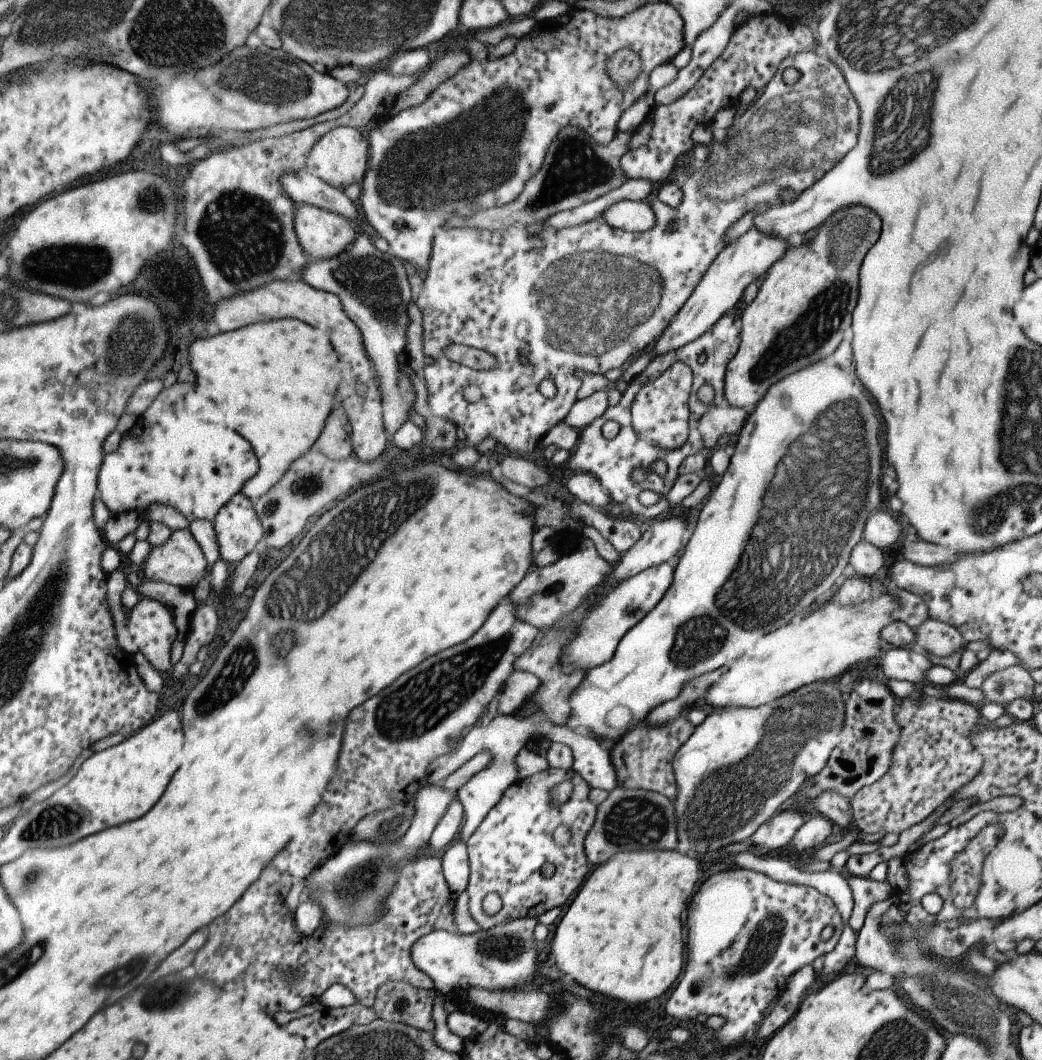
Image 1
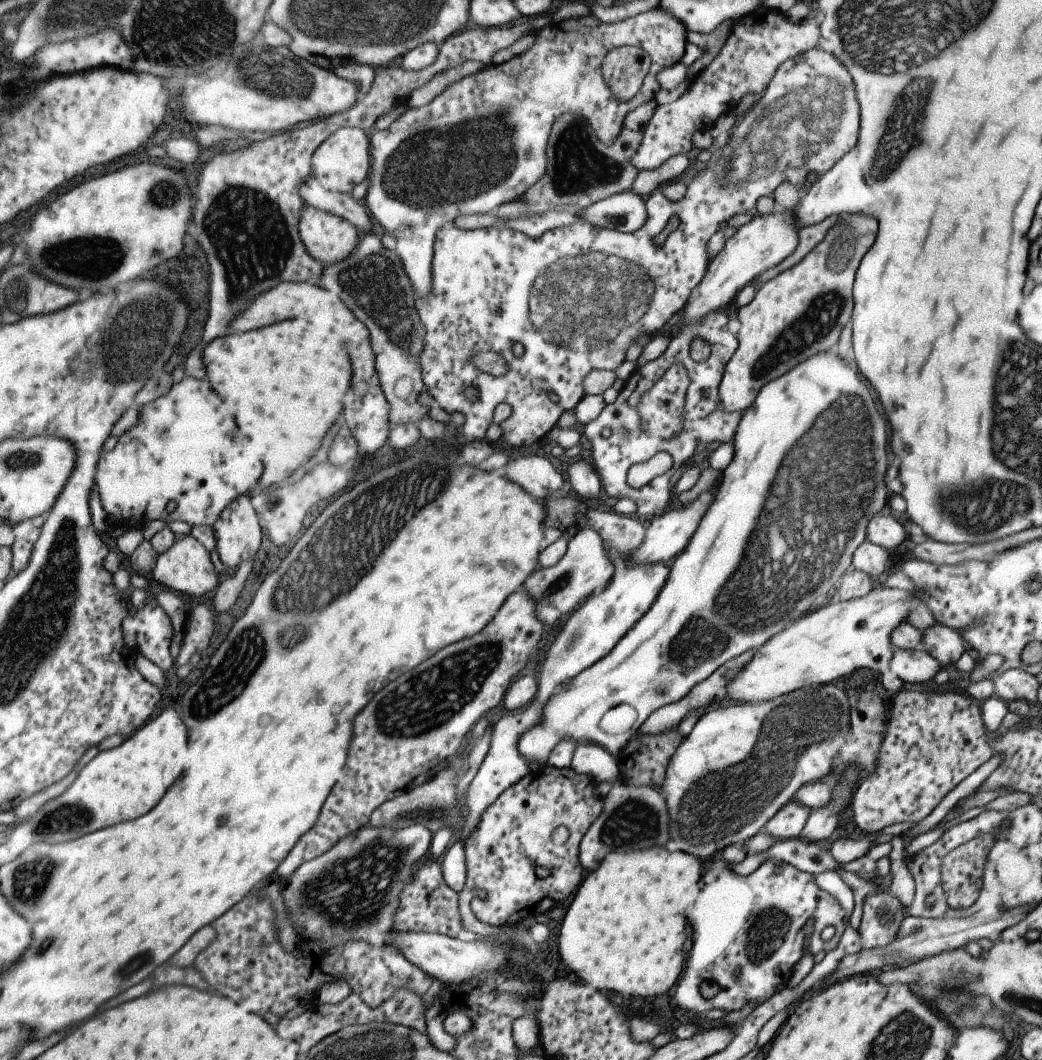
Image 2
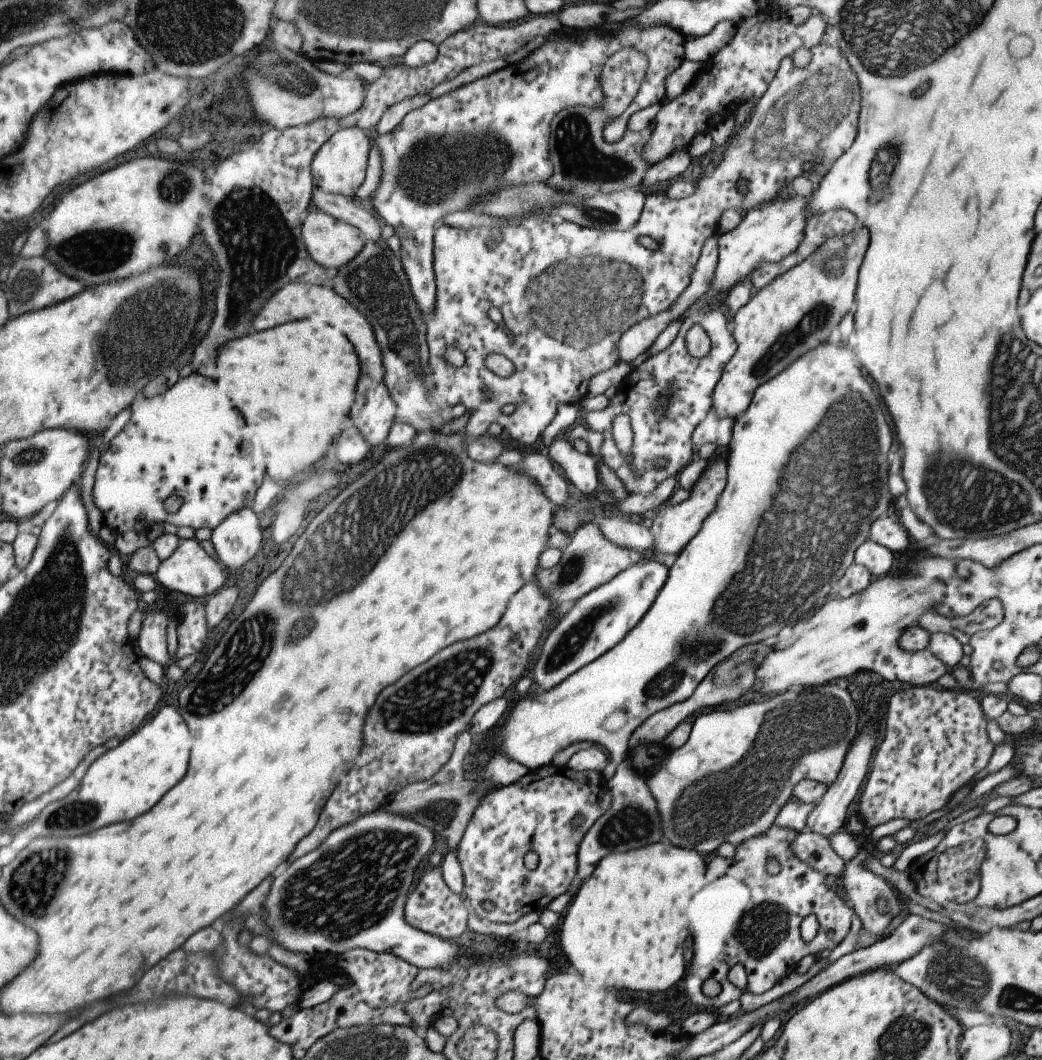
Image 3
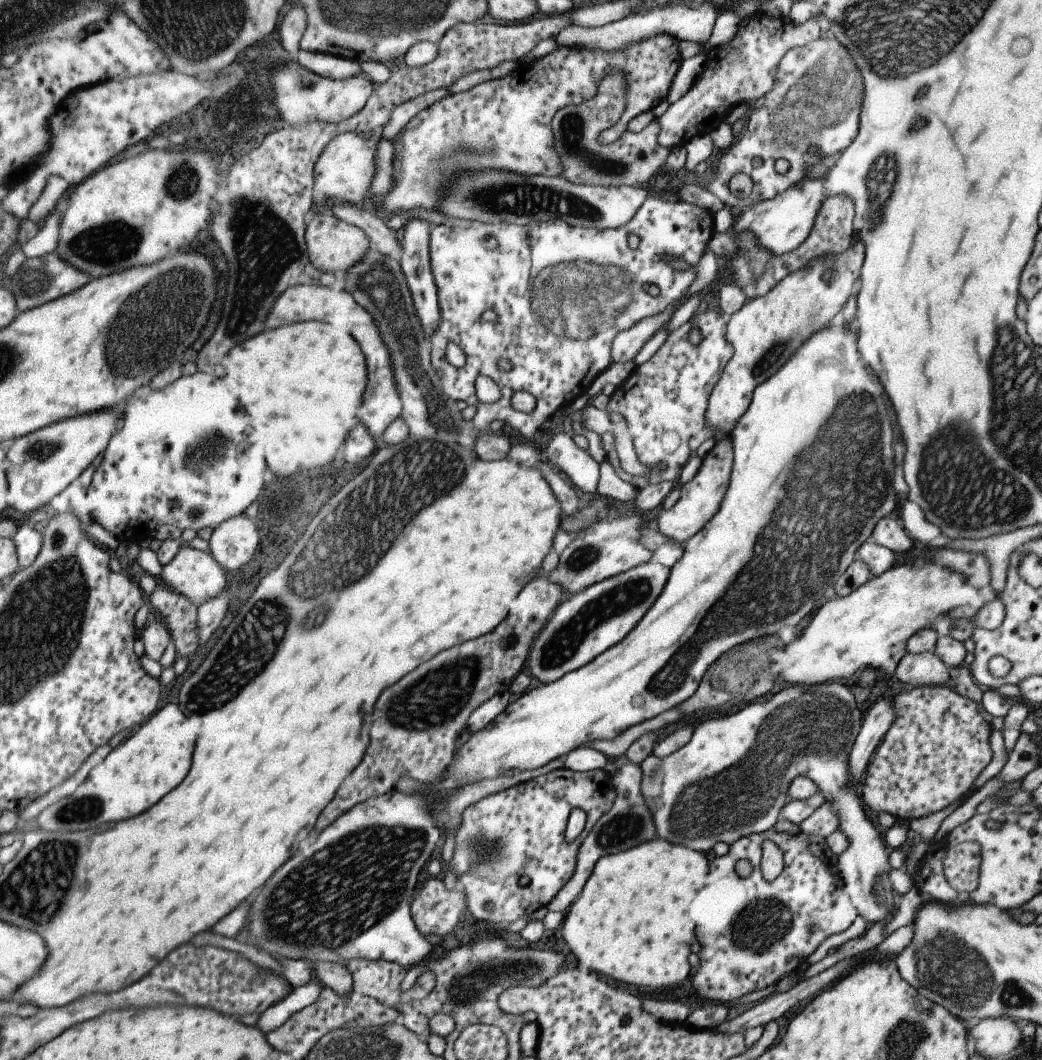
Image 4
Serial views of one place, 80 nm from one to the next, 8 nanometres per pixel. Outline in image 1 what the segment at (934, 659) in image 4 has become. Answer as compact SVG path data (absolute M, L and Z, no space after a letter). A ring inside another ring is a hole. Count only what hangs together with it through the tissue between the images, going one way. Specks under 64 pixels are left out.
M894 647L882 656L878 670L881 670L887 679L917 684L917 682L924 680L927 669L932 666L925 657L925 653L920 654Z

